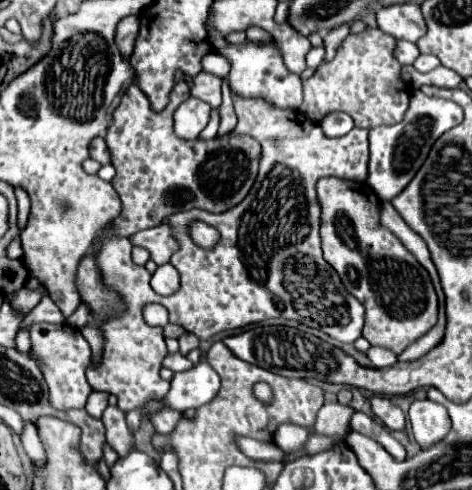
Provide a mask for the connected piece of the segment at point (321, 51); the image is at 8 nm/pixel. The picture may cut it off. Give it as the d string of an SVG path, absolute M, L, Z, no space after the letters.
M317 46L317 48L311 48L309 54L307 54L307 66L309 68L317 68L325 58L325 48L323 46Z

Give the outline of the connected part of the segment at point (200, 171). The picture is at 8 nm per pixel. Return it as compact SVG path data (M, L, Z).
M181 71L175 73L171 102L161 114L151 112L147 98L143 98L143 92L135 84L123 94L105 136L117 170L111 184L123 204L119 218L107 224L111 234L129 238L139 230L161 224L175 212L191 208L221 214L249 194L259 170L261 144L253 136L235 132L211 140L177 138L173 132L173 112L189 97L190 87Z

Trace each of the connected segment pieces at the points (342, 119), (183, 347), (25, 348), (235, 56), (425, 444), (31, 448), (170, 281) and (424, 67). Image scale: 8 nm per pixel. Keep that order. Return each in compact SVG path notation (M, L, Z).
M333 112L329 116L325 116L325 120L321 122L321 128L327 136L343 136L353 128L353 118L345 112Z
M185 332L178 338L179 352L186 356L191 350L198 348L200 340L190 332Z
M30 327L20 330L16 335L16 349L22 353L28 353L31 348L31 342L29 338Z
M245 42L245 44L227 46L227 48L217 50L217 52L231 60L231 72L229 72L227 82L229 82L231 92L235 96L241 96L241 98L261 98L261 100L267 100L269 104L273 104L277 108L299 110L299 106L303 102L301 78L287 70L287 66L283 64L283 58L281 58L281 52L279 52L277 44Z
M431 400L413 402L409 410L409 420L413 424L415 440L421 448L429 448L435 442L441 442L451 430L451 418L445 406Z
M25 424L25 430L21 434L21 442L23 442L23 448L25 452L29 454L31 462L35 468L43 468L45 462L47 462L47 456L45 456L45 446L37 434L37 428L33 424Z
M171 262L163 264L157 268L157 272L151 278L151 286L157 294L169 296L179 288L179 272L175 270L175 266Z
M427 54L427 56L419 56L417 60L415 60L415 68L419 70L419 72L429 72L429 70L433 70L434 68L437 68L441 62L439 62L439 58L437 56L431 56L431 54Z

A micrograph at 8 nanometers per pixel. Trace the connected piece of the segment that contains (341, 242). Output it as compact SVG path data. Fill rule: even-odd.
M321 178L317 182L317 196L321 204L321 240L323 240L323 256L339 274L343 286L365 306L365 326L363 338L369 340L371 346L383 346L393 350L395 354L403 352L411 342L423 336L435 322L439 300L427 270L415 260L415 256L401 244L391 230L383 228L379 222L379 198L365 184L357 186L349 180L339 178Z

